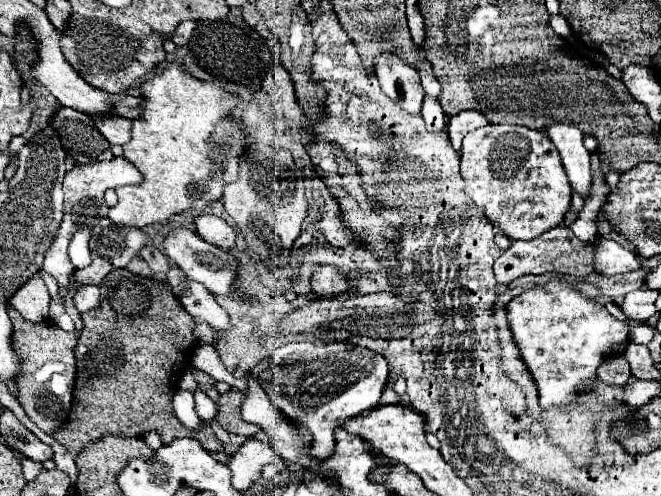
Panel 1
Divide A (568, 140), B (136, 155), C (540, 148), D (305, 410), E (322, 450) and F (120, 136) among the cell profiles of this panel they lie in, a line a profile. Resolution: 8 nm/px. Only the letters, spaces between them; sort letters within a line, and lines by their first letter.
A
B
C
D E
F

